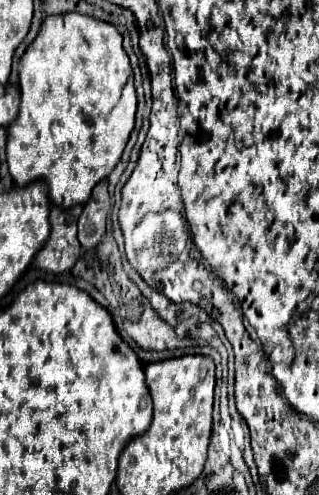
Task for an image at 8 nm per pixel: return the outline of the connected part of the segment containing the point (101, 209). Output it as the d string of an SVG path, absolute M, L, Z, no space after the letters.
M102 180L96 184L92 198L84 204L82 216L78 220L78 240L86 250L96 248L102 242L102 236L106 232L108 210L110 210L108 182Z

